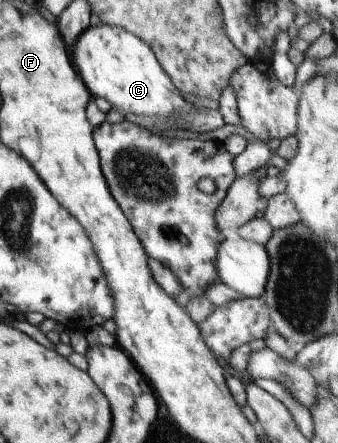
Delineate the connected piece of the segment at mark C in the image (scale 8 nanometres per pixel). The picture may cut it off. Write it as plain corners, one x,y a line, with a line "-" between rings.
109,25
90,26
72,46
70,58
91,97
106,100
122,114
155,115
161,128
184,126
197,133
215,131
225,124
219,110
198,108
184,100
146,42
126,30

